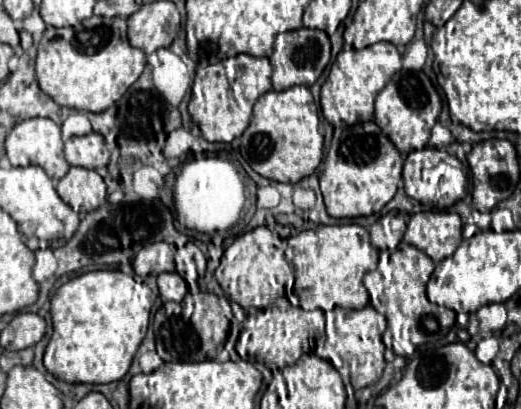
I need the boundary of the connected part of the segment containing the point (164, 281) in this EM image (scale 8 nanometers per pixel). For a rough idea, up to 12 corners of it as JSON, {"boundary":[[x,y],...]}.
{"boundary":[[180,274],[158,276],[163,302],[182,302],[188,284]]}

